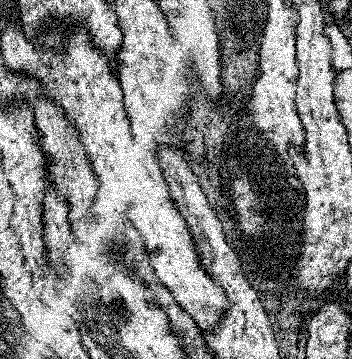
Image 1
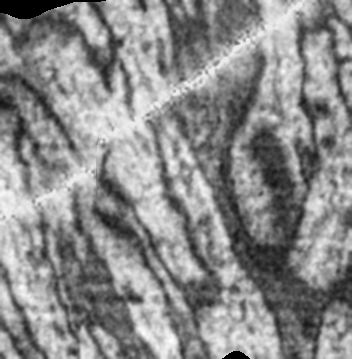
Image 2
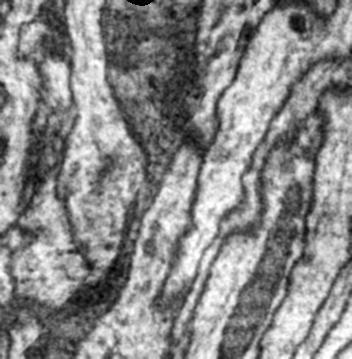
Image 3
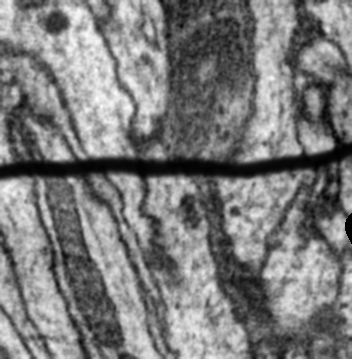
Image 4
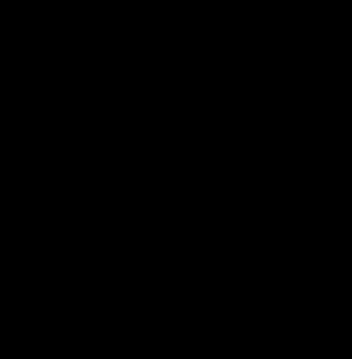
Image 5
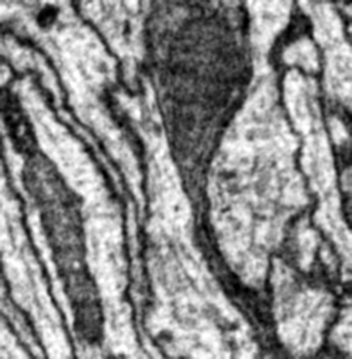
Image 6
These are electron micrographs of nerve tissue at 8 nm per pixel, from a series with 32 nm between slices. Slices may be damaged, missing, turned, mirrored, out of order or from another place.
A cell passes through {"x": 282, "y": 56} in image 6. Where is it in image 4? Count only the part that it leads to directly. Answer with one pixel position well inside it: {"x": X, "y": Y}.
{"x": 318, "y": 59}

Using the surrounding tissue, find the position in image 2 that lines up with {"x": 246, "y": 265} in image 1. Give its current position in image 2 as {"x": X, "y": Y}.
{"x": 244, "y": 249}

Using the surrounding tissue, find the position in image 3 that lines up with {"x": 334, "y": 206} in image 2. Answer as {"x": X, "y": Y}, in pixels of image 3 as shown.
{"x": 35, "y": 227}

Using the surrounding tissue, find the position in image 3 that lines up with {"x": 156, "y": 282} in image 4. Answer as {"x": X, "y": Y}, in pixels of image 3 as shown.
{"x": 185, "y": 297}

